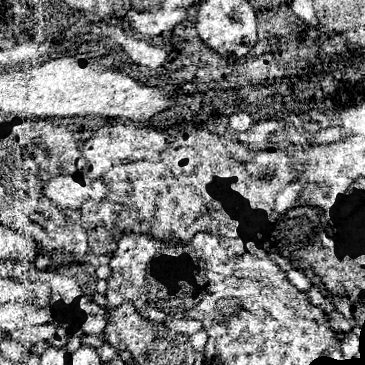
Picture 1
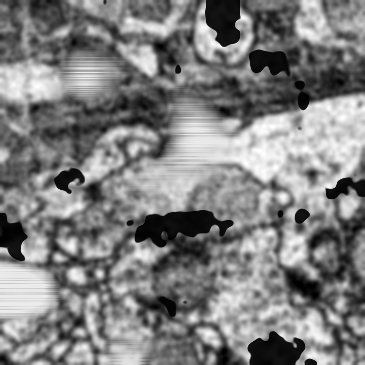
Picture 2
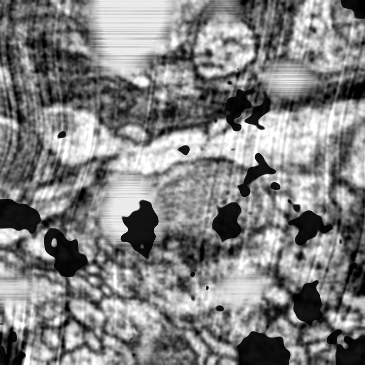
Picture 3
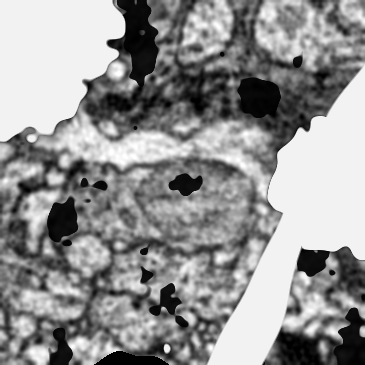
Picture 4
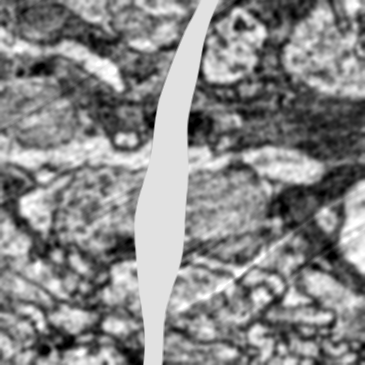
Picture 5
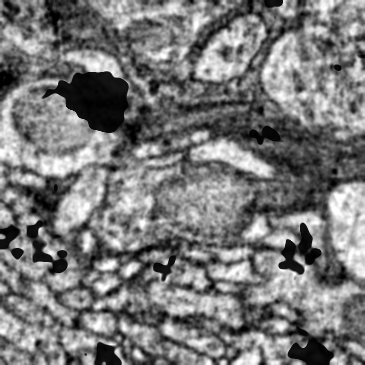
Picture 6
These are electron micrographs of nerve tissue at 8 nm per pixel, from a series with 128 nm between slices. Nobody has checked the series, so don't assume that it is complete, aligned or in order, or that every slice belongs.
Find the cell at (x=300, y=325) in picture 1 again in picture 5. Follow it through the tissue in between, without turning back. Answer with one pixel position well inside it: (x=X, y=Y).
(x=182, y=295)

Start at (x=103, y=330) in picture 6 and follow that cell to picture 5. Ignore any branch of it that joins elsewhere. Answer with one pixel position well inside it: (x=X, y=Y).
(x=72, y=320)

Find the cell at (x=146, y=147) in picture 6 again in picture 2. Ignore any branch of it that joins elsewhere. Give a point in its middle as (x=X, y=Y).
(x=107, y=156)

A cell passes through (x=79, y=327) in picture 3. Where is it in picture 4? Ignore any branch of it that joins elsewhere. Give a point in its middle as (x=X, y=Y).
(x=41, y=348)

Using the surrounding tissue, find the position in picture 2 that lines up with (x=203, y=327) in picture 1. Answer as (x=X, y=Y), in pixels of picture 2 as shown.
(x=208, y=333)

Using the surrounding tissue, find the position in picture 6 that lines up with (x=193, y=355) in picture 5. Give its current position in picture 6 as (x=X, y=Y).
(x=167, y=351)

